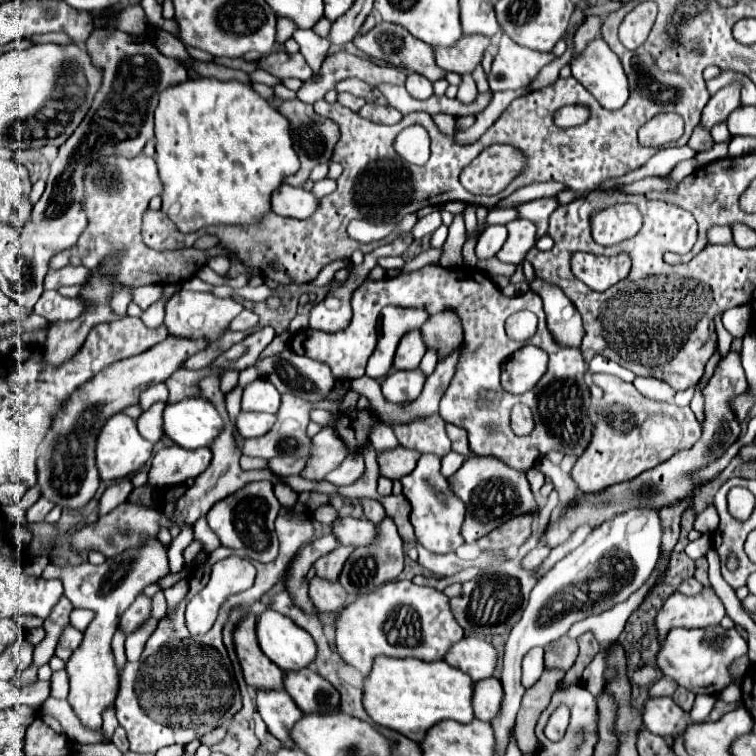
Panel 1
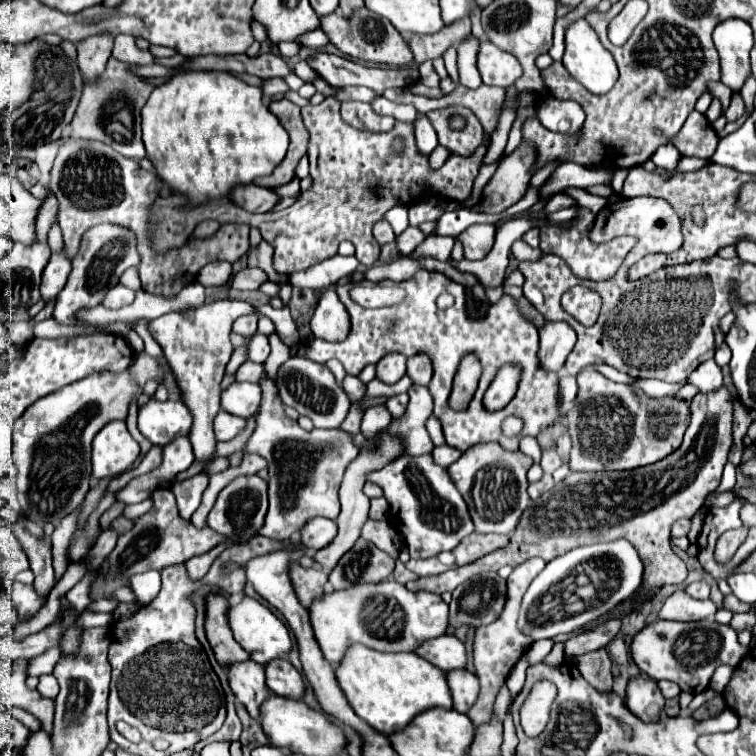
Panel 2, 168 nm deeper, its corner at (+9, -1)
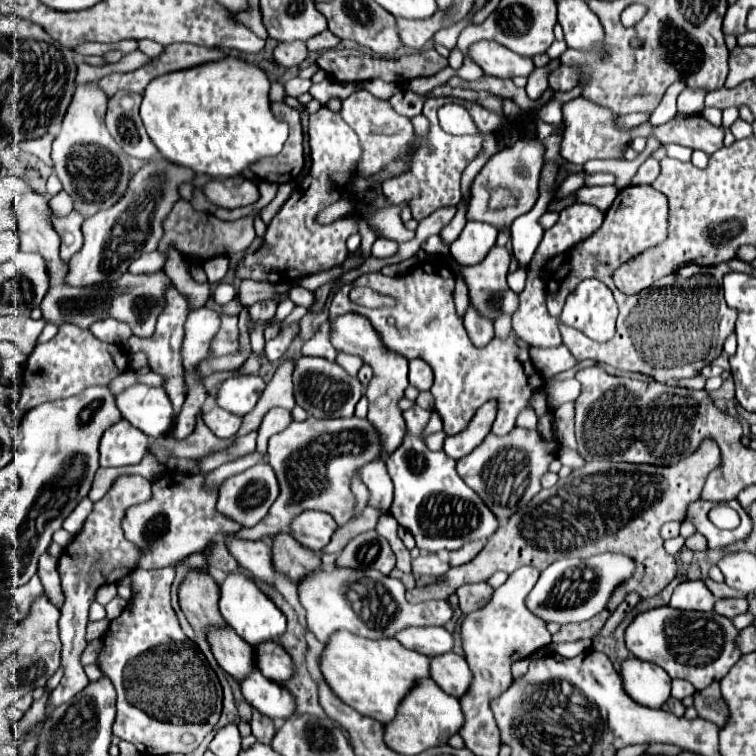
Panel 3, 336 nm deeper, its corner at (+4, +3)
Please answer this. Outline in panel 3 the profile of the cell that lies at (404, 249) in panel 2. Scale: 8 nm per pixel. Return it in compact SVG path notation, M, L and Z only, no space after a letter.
M378 238L374 242L374 246L372 246L372 256L376 256L376 258L390 258L396 252L398 252L398 244L394 240L382 240L382 238Z

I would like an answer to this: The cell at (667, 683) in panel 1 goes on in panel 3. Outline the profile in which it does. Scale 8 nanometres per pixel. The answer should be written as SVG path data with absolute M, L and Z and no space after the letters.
M674 680L672 682L672 696L674 698L686 698L686 696L690 696L690 694L694 694L696 692L696 688L690 684L690 682L686 682L686 680Z

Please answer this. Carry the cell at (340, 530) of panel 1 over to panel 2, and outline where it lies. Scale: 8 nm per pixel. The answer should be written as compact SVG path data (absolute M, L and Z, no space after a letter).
M315 516L301 528L301 544L305 548L317 552L317 550L325 548L333 540L335 534L337 534L337 526L333 520Z

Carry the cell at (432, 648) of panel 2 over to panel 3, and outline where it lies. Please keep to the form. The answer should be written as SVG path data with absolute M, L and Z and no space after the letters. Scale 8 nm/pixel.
M406 628L396 634L398 642L410 650L426 654L430 658L452 652L454 638L446 628Z

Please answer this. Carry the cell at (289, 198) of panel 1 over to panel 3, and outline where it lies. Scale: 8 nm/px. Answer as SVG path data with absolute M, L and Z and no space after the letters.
M234 176L226 180L212 180L204 186L206 198L220 206L220 208L238 208L238 206L250 206L260 200L260 192L256 182Z

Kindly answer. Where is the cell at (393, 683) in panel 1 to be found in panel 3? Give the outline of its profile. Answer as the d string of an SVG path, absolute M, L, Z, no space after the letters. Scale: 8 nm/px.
M350 632L332 634L322 652L320 668L324 680L342 702L382 724L396 718L400 702L422 678L430 678L430 658L424 654L406 650L396 638L368 640Z

